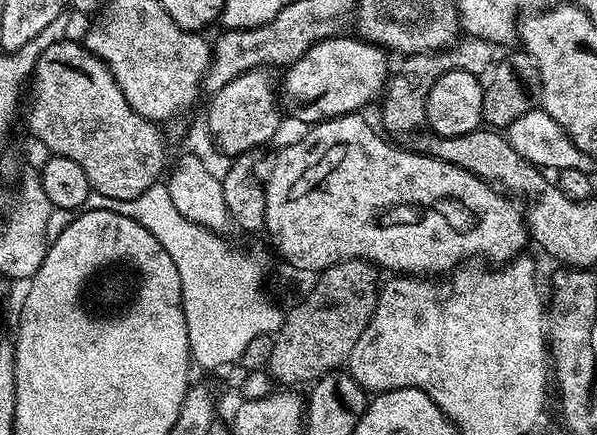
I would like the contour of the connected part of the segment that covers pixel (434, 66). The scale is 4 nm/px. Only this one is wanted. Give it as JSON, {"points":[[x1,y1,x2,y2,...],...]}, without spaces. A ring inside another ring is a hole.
{"points":[[469,36,463,37,463,39,463,42,455,41,444,50,432,50,429,54,411,54,399,61,402,63,399,64,398,71,395,74,393,71,389,75,388,85,385,87,384,97,381,99,381,101,383,100,383,127,381,126,381,129,387,135,398,134,401,130,416,132,423,127,426,117,426,97,432,88,432,84,436,84,436,80,440,80,440,76,444,76,453,70,467,70,469,74,482,76,495,65,495,43,485,42,483,38]]}

